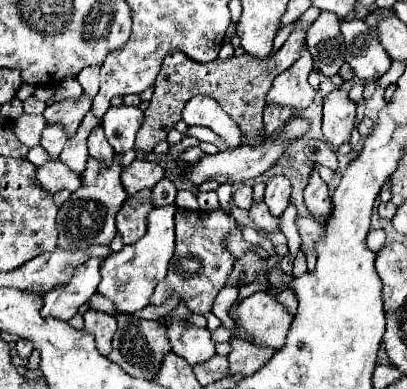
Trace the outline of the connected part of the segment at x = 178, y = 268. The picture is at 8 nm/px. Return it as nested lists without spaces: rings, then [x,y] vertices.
[[[179,209],[175,215],[175,253],[169,261],[167,277],[155,287],[151,295],[151,305],[163,305],[169,297],[179,297],[189,311],[205,315],[213,307],[215,295],[223,289],[223,279],[229,277],[235,257],[223,245],[233,231],[237,231],[237,221],[223,211],[189,211]]]

